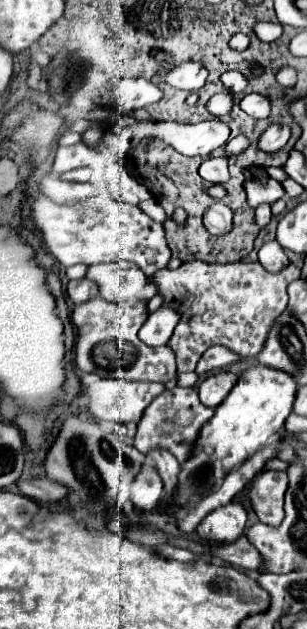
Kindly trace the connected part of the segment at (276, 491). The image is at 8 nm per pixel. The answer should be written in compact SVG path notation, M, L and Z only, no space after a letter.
M263 471L253 481L249 481L237 495L247 501L253 513L265 525L281 525L283 521L283 495L287 489L285 471Z

